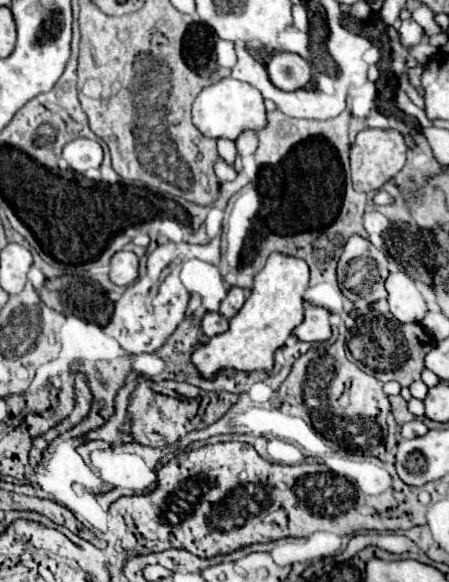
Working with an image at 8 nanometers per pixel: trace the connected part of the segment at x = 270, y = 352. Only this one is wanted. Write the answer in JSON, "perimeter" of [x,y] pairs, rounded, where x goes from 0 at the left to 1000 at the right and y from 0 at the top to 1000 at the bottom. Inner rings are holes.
{"perimeter":[[[624,435],[601,438],[588,462],[566,476],[566,493],[543,527],[512,548],[512,565],[472,579],[428,607],[428,624],[450,651],[472,655],[494,634],[526,634],[543,641],[606,637],[610,603],[633,593],[655,562],[677,548],[677,500],[686,493],[686,455],[673,445]]]}

